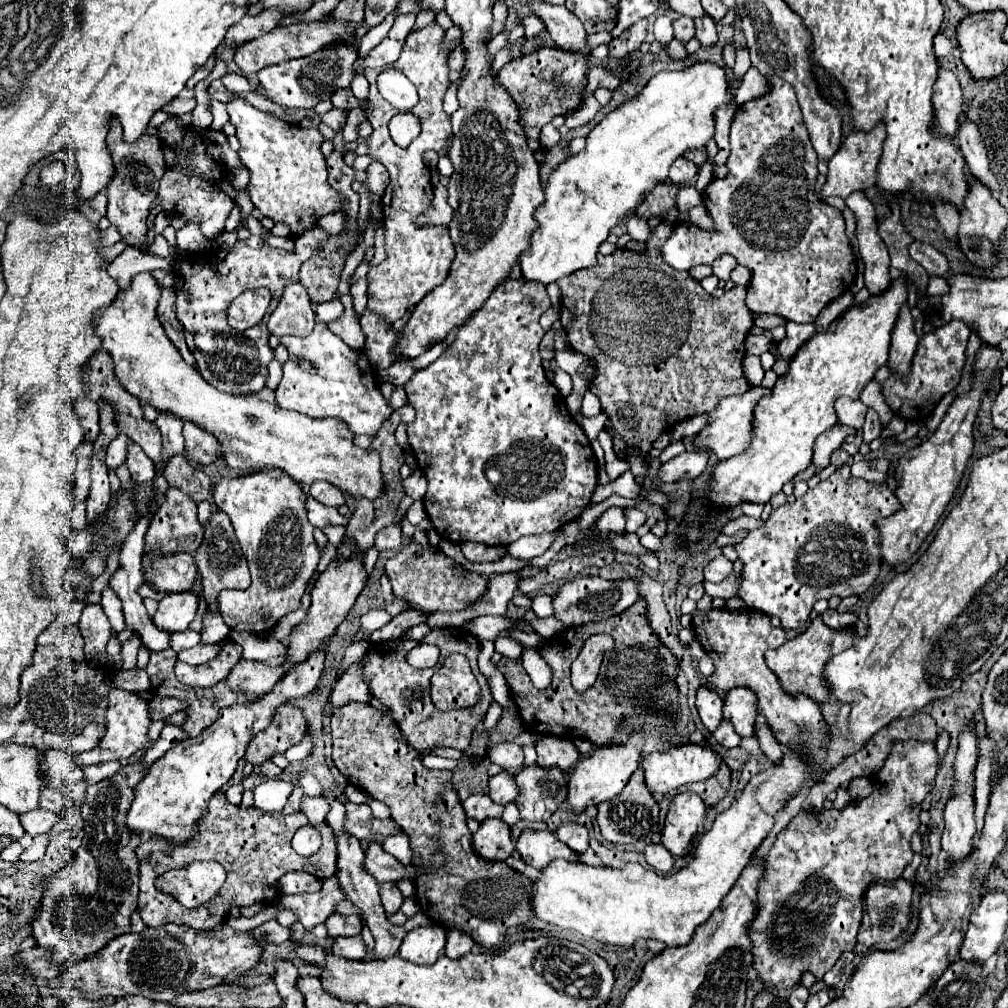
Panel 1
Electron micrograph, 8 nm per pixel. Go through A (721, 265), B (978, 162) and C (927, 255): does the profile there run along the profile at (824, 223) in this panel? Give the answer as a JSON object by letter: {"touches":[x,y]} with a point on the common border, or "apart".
{"A":{"touches":[726,253]},"B":"apart","C":"apart"}

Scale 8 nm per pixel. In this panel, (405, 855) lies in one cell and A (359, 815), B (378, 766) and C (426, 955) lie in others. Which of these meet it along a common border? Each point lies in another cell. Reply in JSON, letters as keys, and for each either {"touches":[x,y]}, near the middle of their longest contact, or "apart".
{"A":{"touches":[391,835]},"B":{"touches":[409,845]},"C":"apart"}

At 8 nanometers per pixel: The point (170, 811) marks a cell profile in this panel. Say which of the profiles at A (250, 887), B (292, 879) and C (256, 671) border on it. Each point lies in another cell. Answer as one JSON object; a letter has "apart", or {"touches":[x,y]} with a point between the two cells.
{"A":{"touches":[195,833]},"B":"apart","C":{"touches":[275,683]}}

